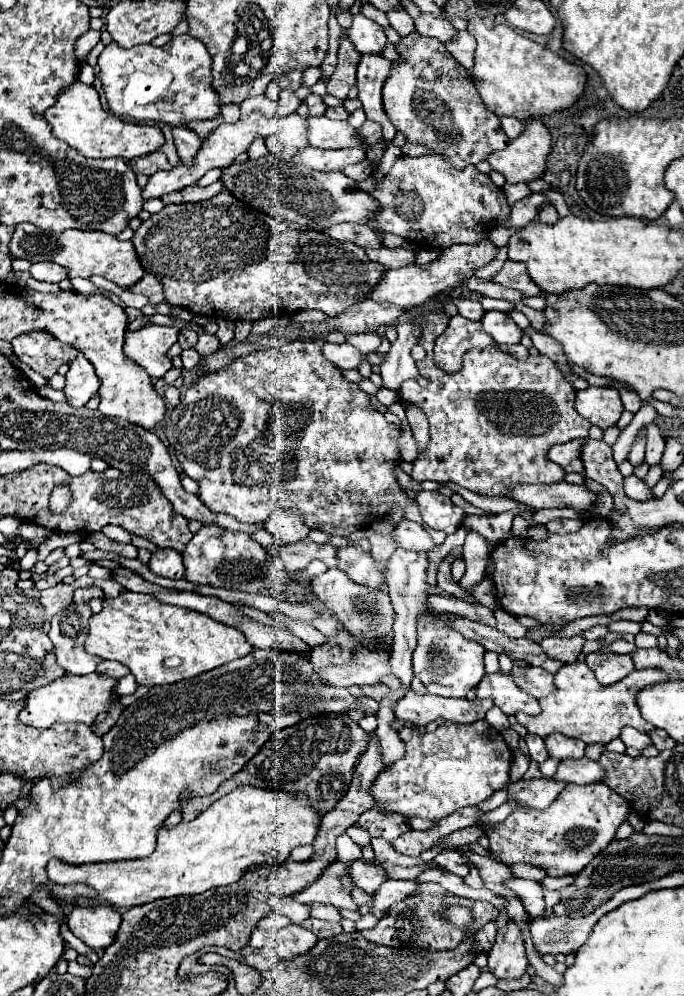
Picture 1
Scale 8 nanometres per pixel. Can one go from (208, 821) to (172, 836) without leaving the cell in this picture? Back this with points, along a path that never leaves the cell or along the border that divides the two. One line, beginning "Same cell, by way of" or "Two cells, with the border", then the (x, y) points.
Same cell, by way of (193, 839)

